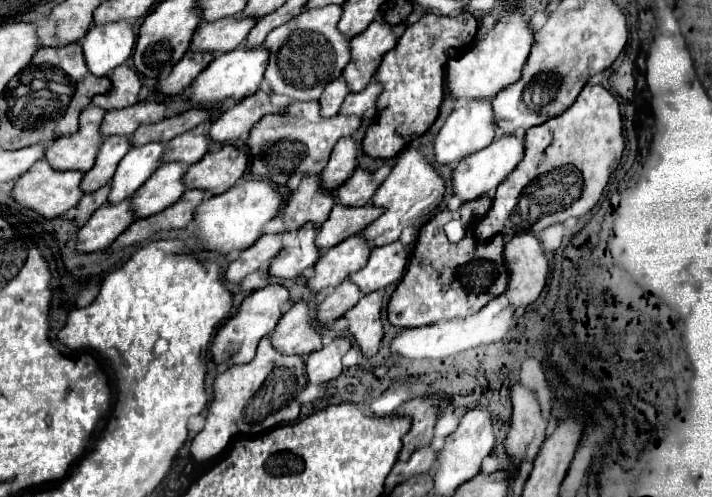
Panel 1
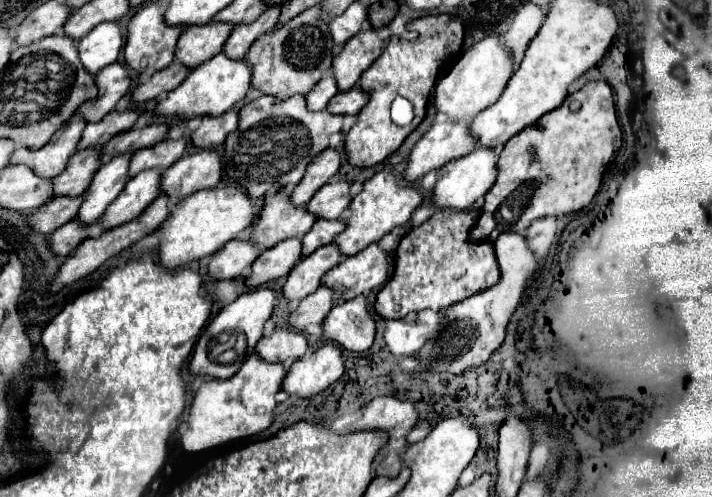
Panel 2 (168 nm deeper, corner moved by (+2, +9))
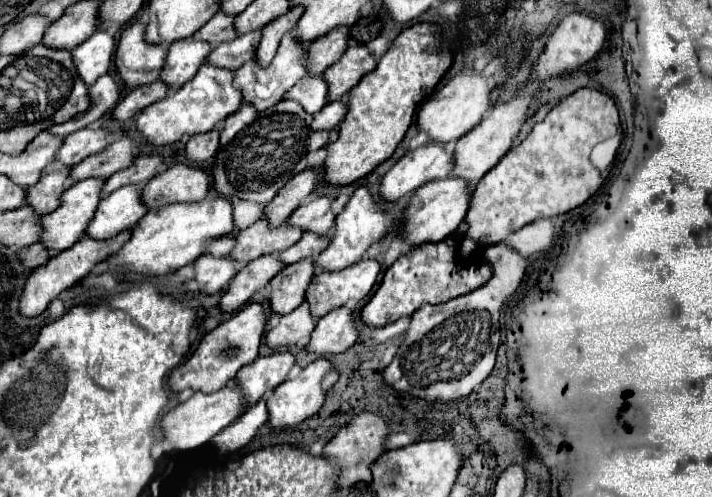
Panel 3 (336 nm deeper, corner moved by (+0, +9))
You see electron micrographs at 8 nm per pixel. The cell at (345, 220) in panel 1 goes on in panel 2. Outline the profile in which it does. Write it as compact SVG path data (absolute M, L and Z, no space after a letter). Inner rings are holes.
M318 219L312 229L302 237L302 257L308 257L310 253L314 253L318 247L330 245L332 239L344 231L344 221L342 219Z

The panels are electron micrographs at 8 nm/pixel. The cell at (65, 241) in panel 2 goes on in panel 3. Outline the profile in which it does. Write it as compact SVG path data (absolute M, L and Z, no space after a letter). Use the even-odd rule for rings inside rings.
M34 243L30 247L20 249L20 259L22 259L24 267L28 267L28 269L36 269L40 265L46 265L52 255L54 255L54 251L46 249L44 243Z

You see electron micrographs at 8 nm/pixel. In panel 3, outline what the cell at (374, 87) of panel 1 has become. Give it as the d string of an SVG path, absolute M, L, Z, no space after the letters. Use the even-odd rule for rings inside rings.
M346 101L326 103L326 107L322 107L322 111L318 115L314 115L314 127L318 127L318 129L334 129L334 127L338 127L342 123L346 113L348 113Z

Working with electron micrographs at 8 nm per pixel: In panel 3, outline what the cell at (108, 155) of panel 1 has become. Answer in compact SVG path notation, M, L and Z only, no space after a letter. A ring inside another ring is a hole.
M54 161L50 167L46 167L46 175L42 175L38 185L28 189L28 203L34 207L34 211L42 211L42 215L46 215L60 207L62 195L72 185L70 171L72 167L60 161Z

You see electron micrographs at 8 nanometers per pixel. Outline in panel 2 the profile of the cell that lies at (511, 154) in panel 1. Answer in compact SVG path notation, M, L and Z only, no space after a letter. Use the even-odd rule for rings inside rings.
M476 149L470 155L450 161L444 167L438 169L438 179L432 191L434 207L438 209L470 209L476 205L492 187L492 181L496 179L496 151L494 149Z

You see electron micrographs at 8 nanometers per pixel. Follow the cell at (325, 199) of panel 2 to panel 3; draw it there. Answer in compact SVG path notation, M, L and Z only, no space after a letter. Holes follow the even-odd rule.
M316 197L308 201L308 205L300 205L288 219L288 223L298 223L304 231L314 231L318 235L326 235L332 231L336 215L332 213L334 199L330 197Z

